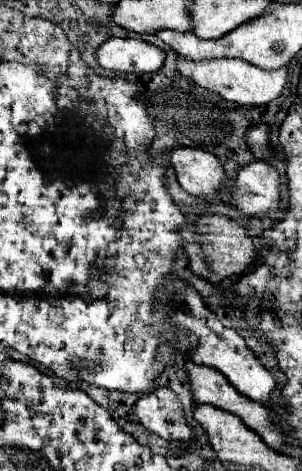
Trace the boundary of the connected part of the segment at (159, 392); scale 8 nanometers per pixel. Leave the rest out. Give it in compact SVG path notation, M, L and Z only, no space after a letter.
M159 387L153 393L137 399L133 413L147 431L159 435L161 439L193 439L193 429L183 419L181 401L167 387Z

